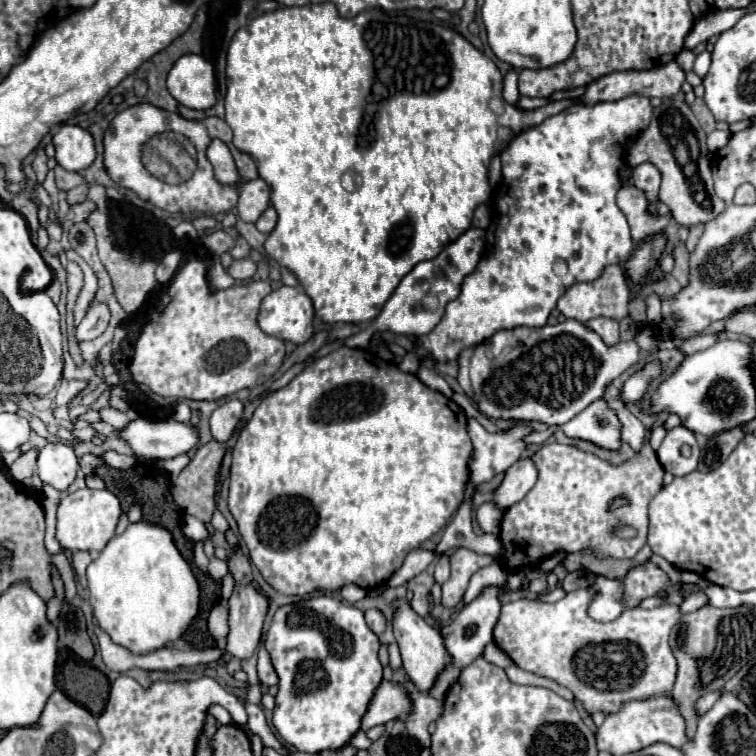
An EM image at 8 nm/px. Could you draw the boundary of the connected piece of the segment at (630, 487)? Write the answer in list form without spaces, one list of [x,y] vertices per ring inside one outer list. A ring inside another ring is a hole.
[[[650,433],[644,435],[642,449],[622,465],[612,465],[588,451],[580,451],[578,447],[556,443],[544,445],[534,455],[534,463],[538,467],[536,485],[502,517],[500,555],[476,555],[474,551],[464,547],[452,553],[452,573],[450,579],[442,585],[442,605],[446,609],[454,609],[462,601],[470,577],[490,563],[500,563],[508,573],[514,573],[524,567],[536,567],[540,565],[540,561],[558,551],[592,551],[592,555],[598,559],[632,559],[646,545],[648,503],[652,495],[660,491],[664,475],[664,469],[660,467],[656,453],[650,447]],[[622,493],[630,499],[630,505],[608,511],[608,503],[612,503],[612,499]],[[620,525],[634,527],[636,535],[632,539],[622,539],[614,535],[614,529]]]

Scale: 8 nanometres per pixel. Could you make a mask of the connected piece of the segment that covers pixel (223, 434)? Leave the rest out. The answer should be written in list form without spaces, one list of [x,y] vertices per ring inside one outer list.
[[[232,397],[230,401],[226,401],[224,405],[220,405],[214,413],[212,413],[212,419],[210,419],[210,429],[212,429],[212,435],[216,441],[224,443],[232,431],[236,429],[240,417],[242,417],[242,411],[244,411],[244,405],[240,399]]]

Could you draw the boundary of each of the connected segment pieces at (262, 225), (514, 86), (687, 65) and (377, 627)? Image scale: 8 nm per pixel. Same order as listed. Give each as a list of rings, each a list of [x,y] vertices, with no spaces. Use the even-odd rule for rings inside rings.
[[[268,207],[260,219],[256,221],[256,229],[262,231],[262,233],[270,233],[274,227],[276,227],[276,221],[278,221],[278,215],[276,215],[276,209],[274,207]]]
[[[512,67],[504,79],[504,101],[516,105],[518,97],[520,97],[520,93],[518,93],[518,71]]]
[[[684,49],[684,51],[676,57],[676,63],[678,63],[678,67],[680,67],[684,73],[690,73],[690,71],[692,71],[692,65],[694,65],[694,59],[696,59],[696,55],[694,55],[690,49]]]
[[[368,609],[368,611],[366,611],[366,623],[368,623],[368,627],[370,627],[376,635],[384,633],[384,629],[386,629],[386,619],[384,619],[384,615],[382,615],[378,609]]]

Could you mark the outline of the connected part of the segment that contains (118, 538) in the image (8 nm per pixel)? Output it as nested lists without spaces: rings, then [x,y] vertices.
[[[148,521],[130,523],[124,533],[114,535],[100,555],[86,569],[90,605],[94,609],[94,617],[102,631],[110,635],[116,645],[130,649],[132,653],[150,653],[164,647],[166,641],[178,639],[186,627],[192,623],[198,613],[200,589],[196,577],[178,551],[172,533],[162,525],[152,525]]]

